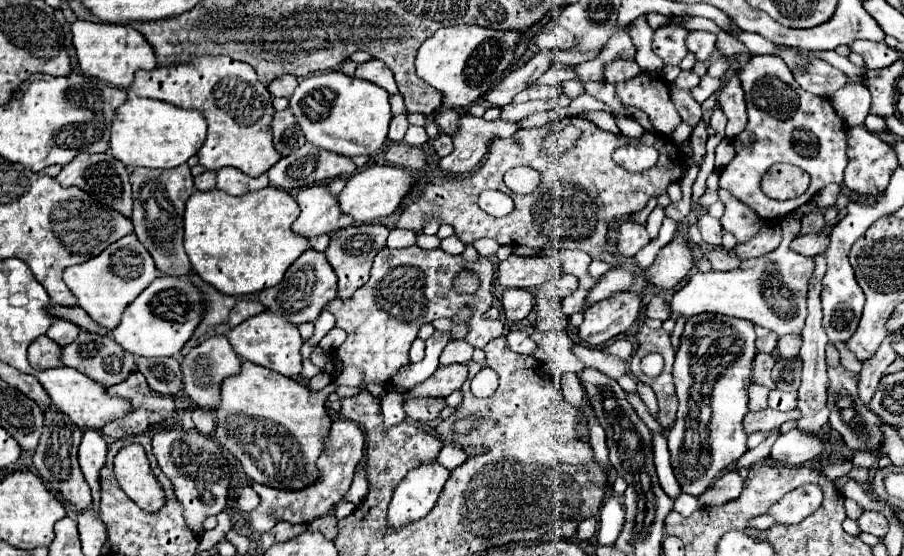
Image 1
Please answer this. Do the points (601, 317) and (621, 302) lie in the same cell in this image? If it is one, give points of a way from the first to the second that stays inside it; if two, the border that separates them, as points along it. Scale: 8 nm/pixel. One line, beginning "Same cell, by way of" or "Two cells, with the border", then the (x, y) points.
Same cell, by way of (611, 310)

